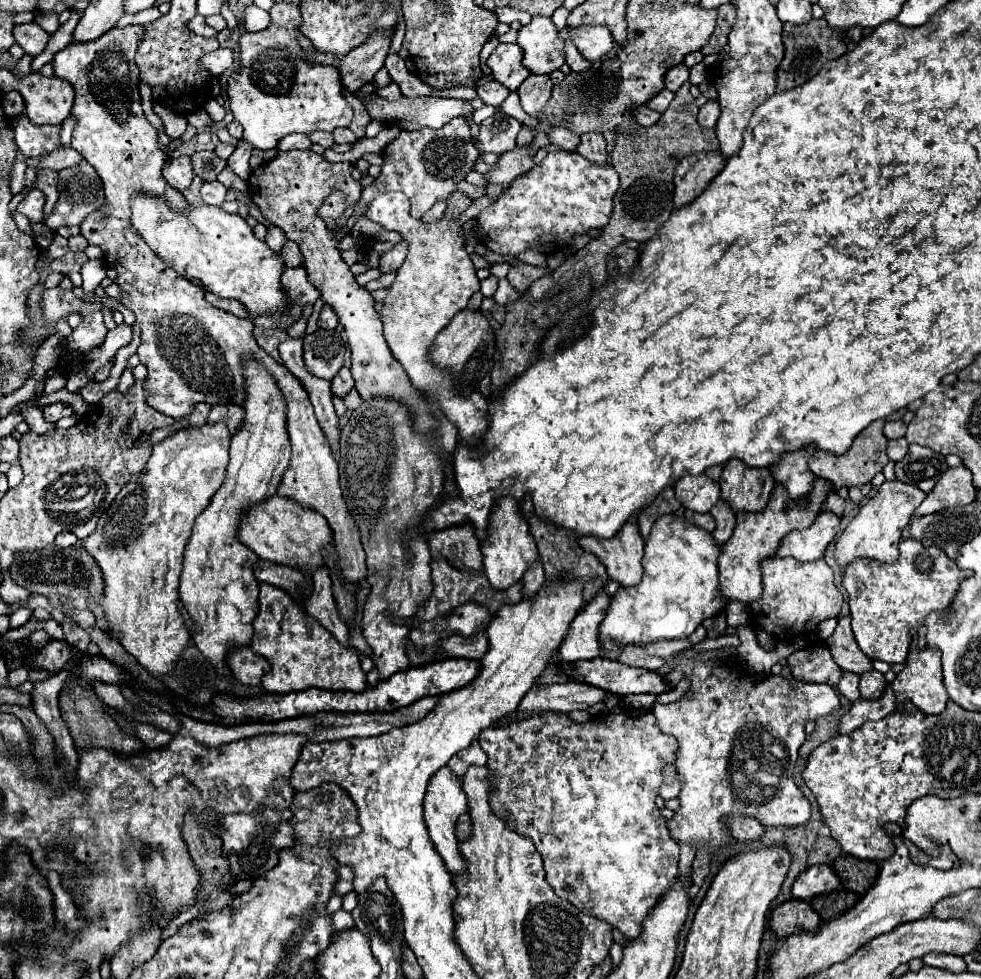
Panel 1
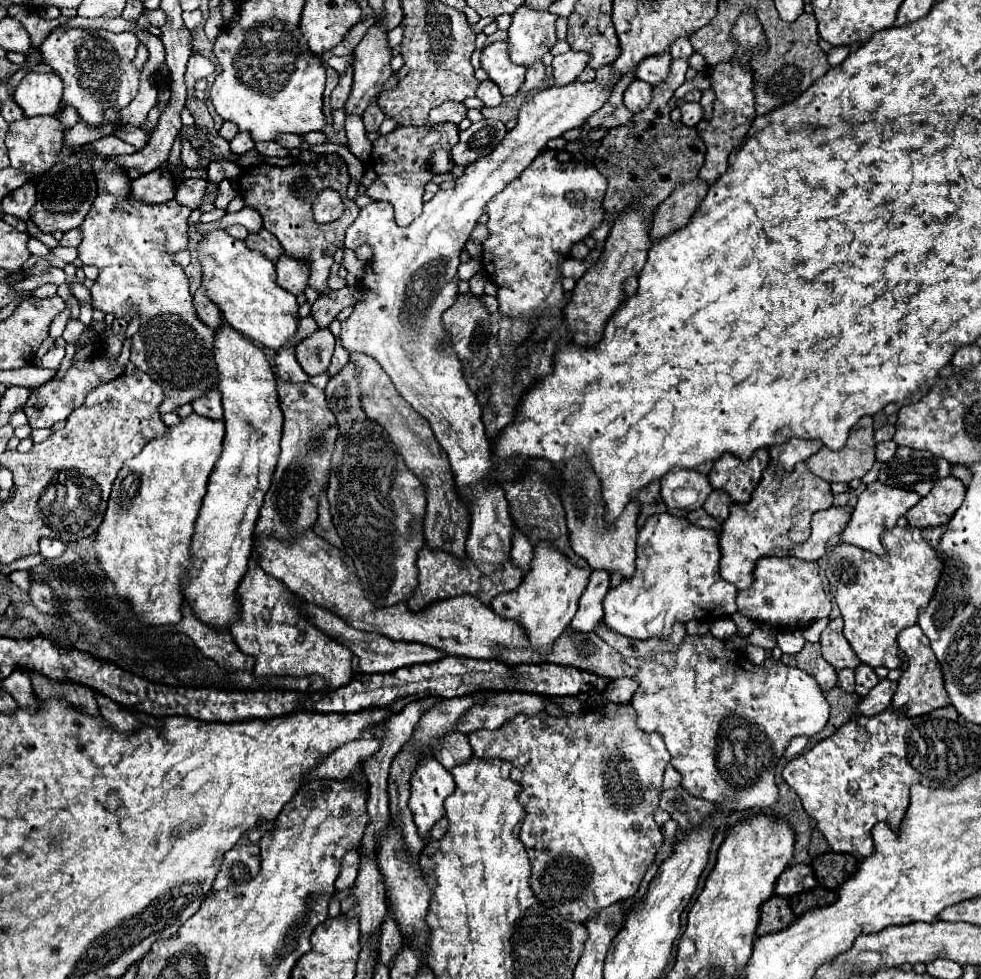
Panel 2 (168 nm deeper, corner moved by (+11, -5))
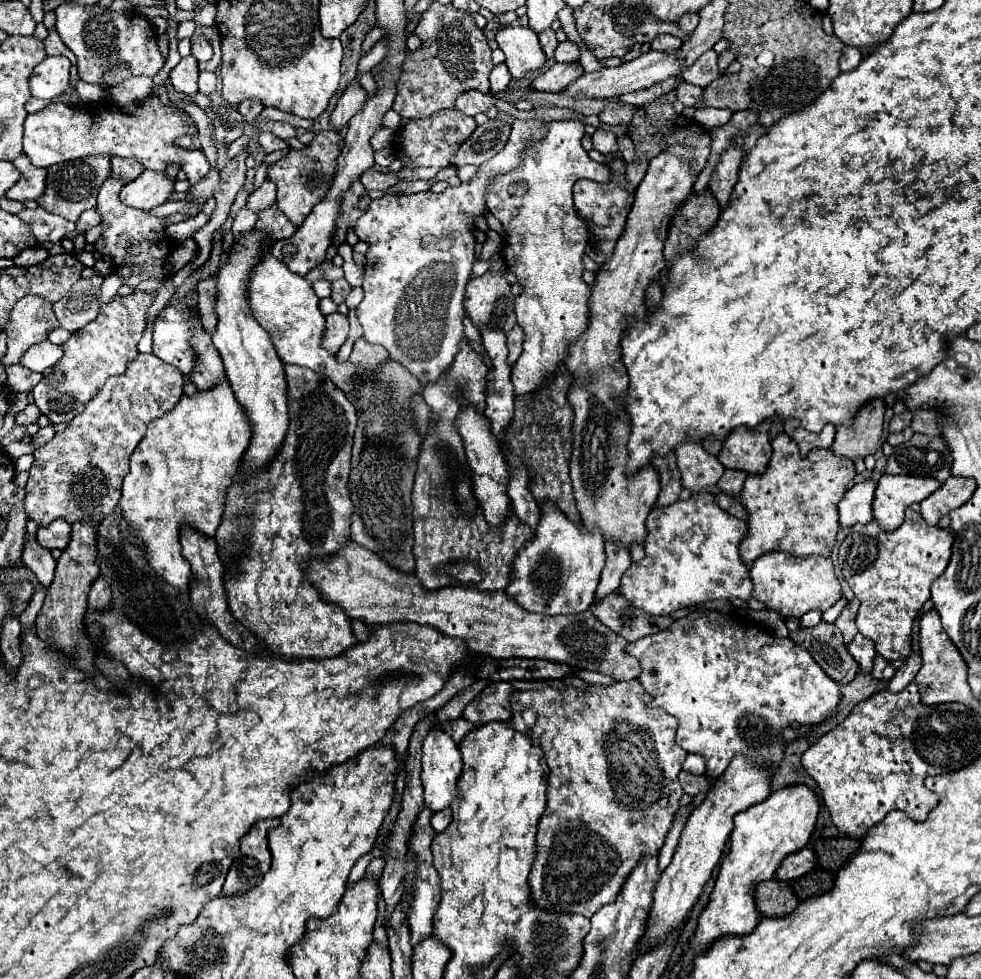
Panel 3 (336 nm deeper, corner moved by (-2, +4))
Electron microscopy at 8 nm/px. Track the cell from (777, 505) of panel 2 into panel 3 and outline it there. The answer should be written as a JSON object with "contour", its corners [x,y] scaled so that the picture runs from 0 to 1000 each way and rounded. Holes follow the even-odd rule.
{"contour":[[[797,441],[787,449],[787,468],[783,472],[783,478],[777,484],[765,484],[756,498],[756,515],[762,521],[762,545],[758,554],[754,556],[754,568],[765,578],[771,570],[777,566],[783,566],[787,562],[795,562],[807,568],[846,568],[850,556],[852,556],[852,543],[856,539],[854,535],[854,513],[858,511],[864,492],[873,488],[871,472],[862,470],[860,466],[850,466],[842,458],[829,459],[822,468],[815,466],[813,456],[809,449]]]}

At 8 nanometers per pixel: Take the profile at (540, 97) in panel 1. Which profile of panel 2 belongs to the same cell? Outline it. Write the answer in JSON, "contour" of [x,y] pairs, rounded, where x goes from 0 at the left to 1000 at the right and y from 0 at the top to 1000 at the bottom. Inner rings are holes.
{"contour":[[[547,62],[537,70],[537,79],[535,79],[535,85],[529,91],[529,97],[545,93],[547,89],[554,87],[554,83],[556,83],[556,66],[551,62]]]}

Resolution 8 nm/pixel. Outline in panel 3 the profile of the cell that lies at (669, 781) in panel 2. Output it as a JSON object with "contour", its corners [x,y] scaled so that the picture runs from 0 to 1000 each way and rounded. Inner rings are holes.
{"contour":[[[701,770],[701,774],[699,774],[699,778],[697,778],[695,784],[701,787],[701,789],[705,789],[705,791],[718,791],[720,776],[714,770]]]}

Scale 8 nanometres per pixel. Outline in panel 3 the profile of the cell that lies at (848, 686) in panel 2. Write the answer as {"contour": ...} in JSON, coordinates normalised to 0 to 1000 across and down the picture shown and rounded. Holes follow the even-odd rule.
{"contour":[[[873,648],[871,654],[864,658],[864,666],[871,670],[871,674],[877,678],[877,684],[889,686],[889,674],[893,670],[889,654],[881,652],[879,648]]]}

